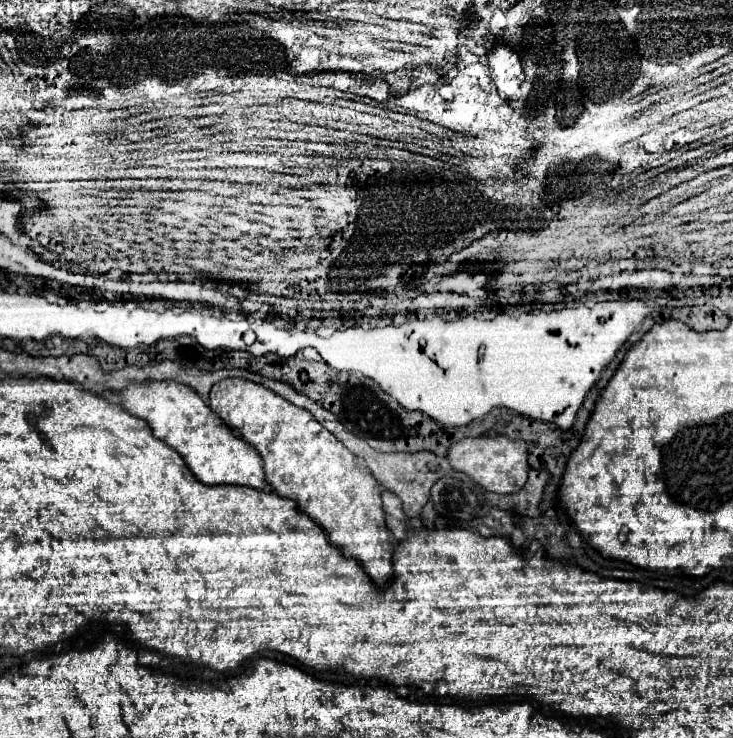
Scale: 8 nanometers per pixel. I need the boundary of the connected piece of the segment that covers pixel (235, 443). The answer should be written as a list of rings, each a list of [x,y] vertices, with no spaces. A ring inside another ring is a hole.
[[[149,381],[129,385],[119,393],[119,397],[123,409],[145,419],[153,435],[173,447],[201,483],[247,485],[253,489],[263,489],[267,485],[261,455],[245,439],[237,437],[235,431],[229,429],[191,387],[177,381]]]

